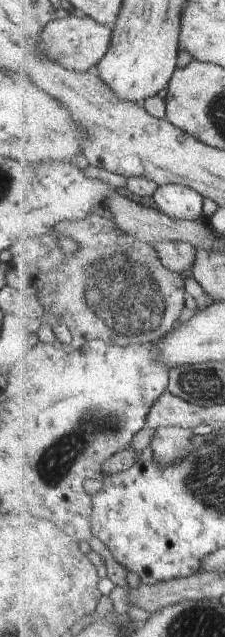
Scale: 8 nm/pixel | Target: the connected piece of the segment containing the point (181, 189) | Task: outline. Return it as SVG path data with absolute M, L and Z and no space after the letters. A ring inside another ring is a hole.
M184 184L159 186L153 195L158 209L179 220L195 222L202 217L204 196L199 191Z

